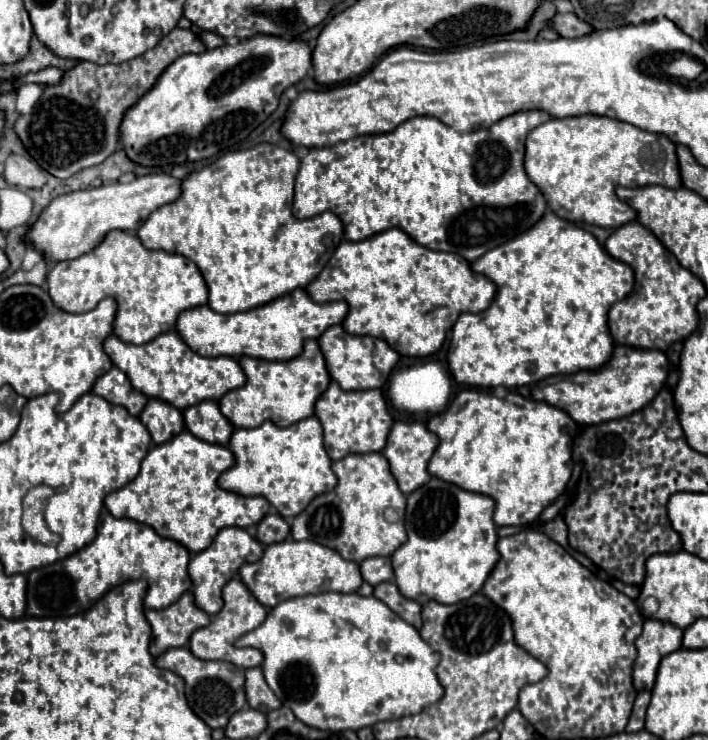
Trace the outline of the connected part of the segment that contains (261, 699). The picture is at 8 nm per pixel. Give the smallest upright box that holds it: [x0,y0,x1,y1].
[245,667,281,711]

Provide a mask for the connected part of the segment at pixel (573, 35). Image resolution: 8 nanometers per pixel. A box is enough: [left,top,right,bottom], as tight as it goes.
[555,13,595,39]

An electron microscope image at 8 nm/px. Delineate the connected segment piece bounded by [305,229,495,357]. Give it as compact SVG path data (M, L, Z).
M389 229L365 241L341 241L325 269L305 287L305 291L315 303L345 301L349 305L349 313L341 323L345 333L383 339L405 357L429 357L443 345L447 331L453 327L461 311L481 313L489 307L495 295L495 285L487 277L473 273L469 263L457 253L431 251L417 245L401 229Z

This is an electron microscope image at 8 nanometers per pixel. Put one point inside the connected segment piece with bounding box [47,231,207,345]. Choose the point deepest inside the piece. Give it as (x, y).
(151, 288)

